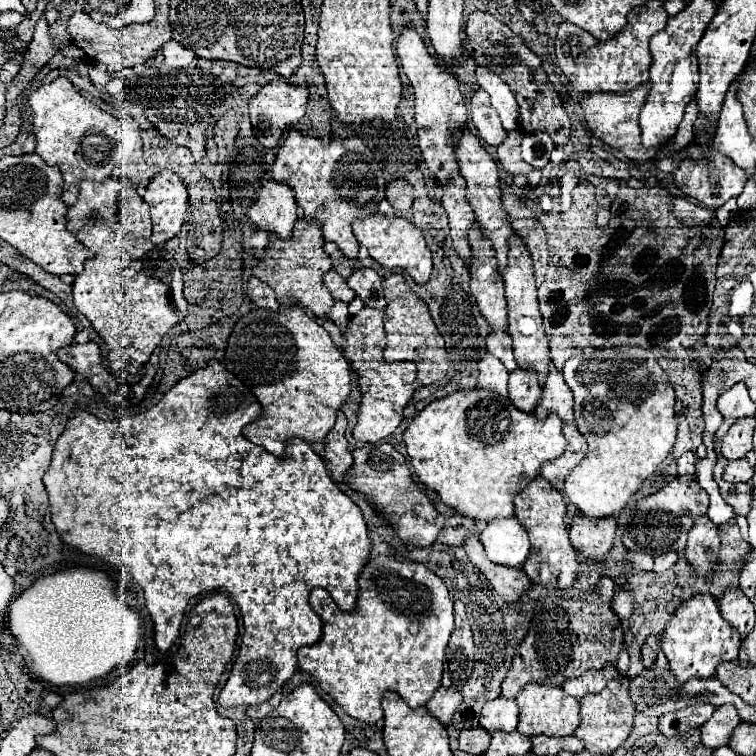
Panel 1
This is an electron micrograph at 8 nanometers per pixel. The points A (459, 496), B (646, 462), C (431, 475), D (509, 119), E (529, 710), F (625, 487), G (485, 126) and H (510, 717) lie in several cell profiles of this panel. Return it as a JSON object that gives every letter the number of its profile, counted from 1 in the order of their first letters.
{"A":1,"B":2,"C":1,"D":3,"E":4,"F":2,"G":5,"H":6}

